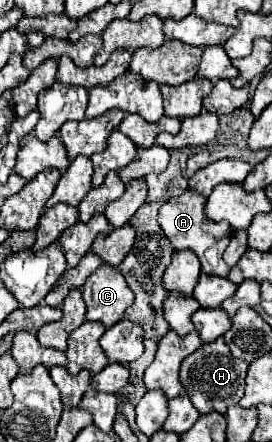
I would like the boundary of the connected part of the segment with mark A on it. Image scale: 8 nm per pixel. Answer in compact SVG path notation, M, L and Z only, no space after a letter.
M189 188L181 196L167 200L167 204L163 204L159 208L157 222L163 228L163 234L169 238L169 242L173 244L175 250L193 250L199 256L201 270L205 274L227 276L231 268L223 262L223 252L229 244L231 226L227 226L227 222L211 222L205 214L205 202L207 202L205 196L199 196L199 192Z

